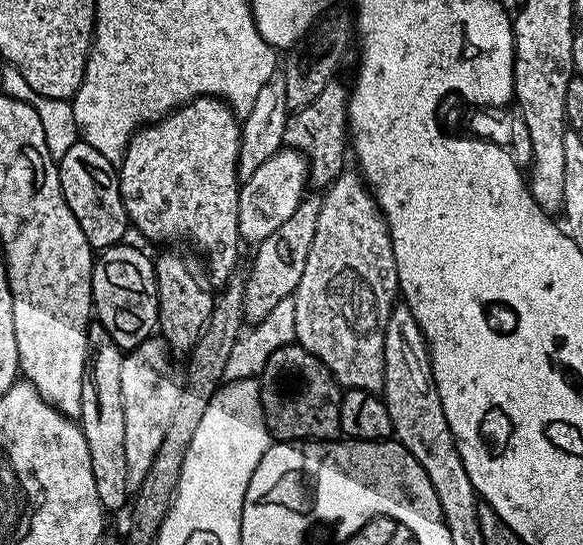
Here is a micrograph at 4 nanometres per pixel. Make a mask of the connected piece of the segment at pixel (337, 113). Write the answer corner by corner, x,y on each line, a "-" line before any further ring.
330,83
313,103
291,112
288,116
283,141
287,148
295,149
308,158
309,184
322,191
345,172
344,155
348,152
348,99
349,94

